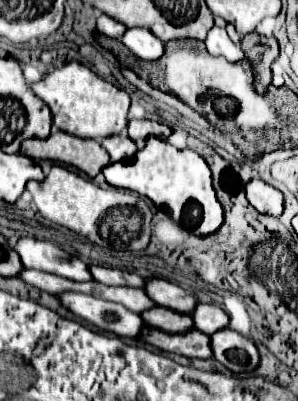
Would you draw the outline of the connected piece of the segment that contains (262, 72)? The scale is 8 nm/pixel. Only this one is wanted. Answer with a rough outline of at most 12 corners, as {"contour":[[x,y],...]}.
{"contour":[[248,33],[240,43],[254,69],[254,89],[264,95],[278,57],[274,37]]}

